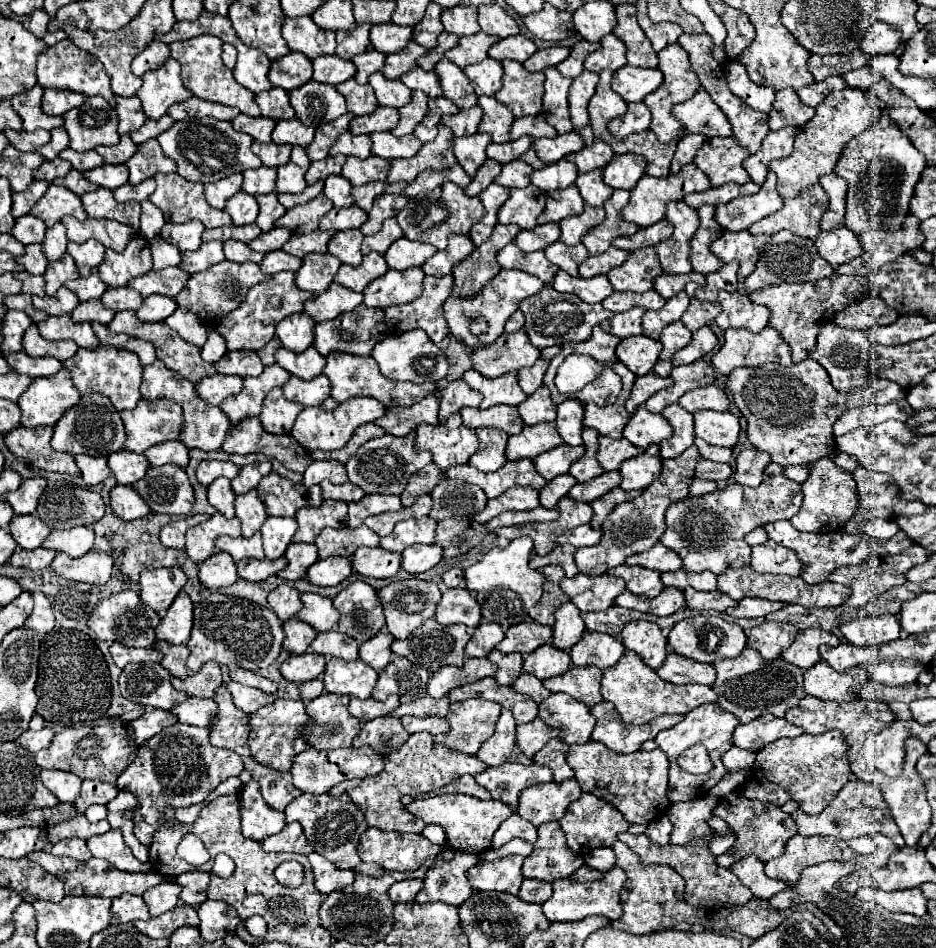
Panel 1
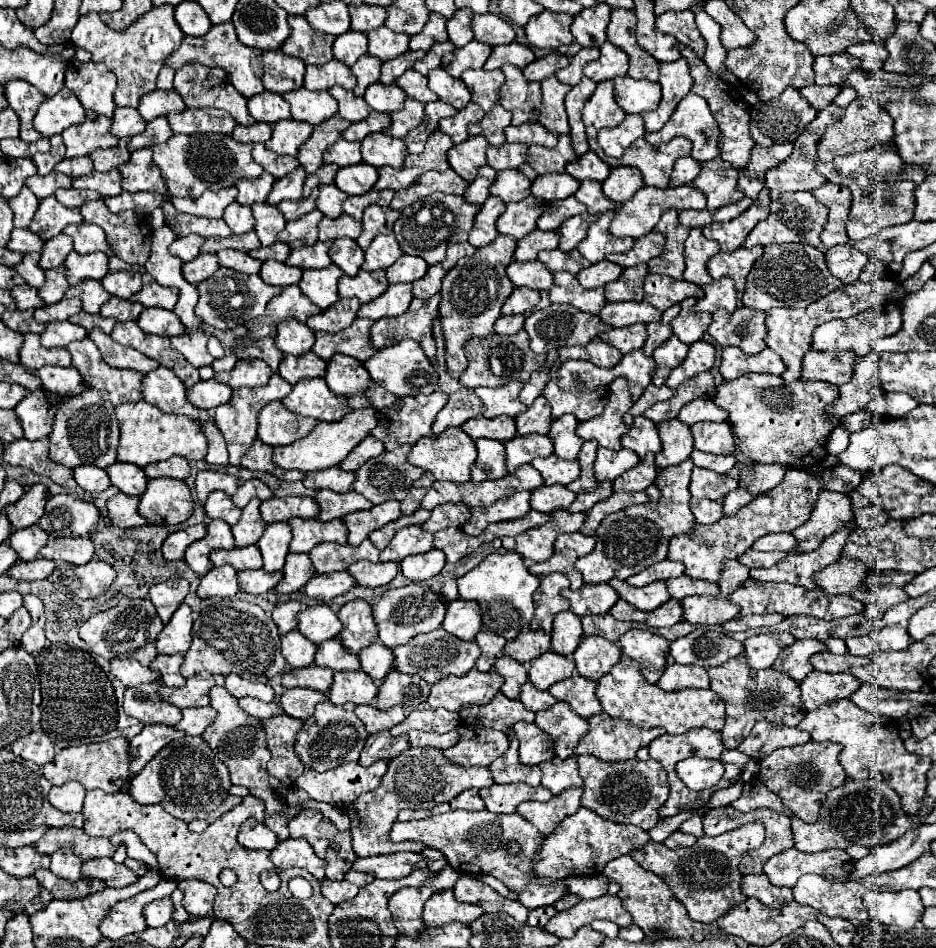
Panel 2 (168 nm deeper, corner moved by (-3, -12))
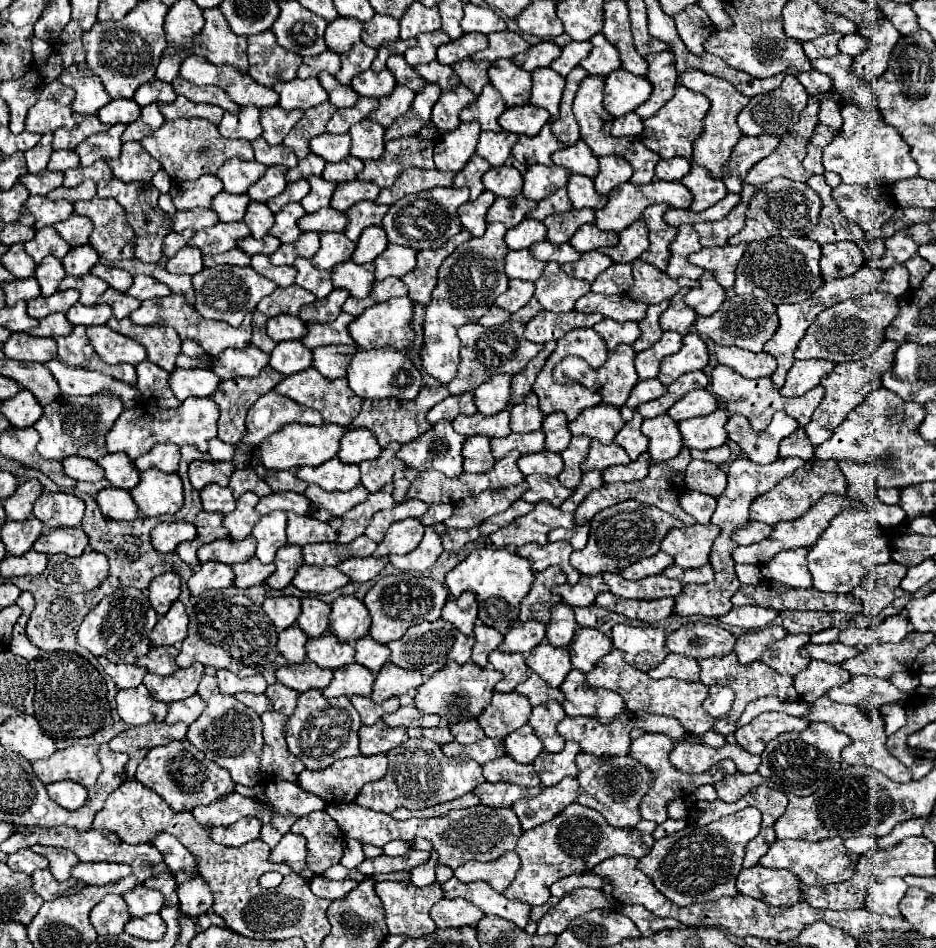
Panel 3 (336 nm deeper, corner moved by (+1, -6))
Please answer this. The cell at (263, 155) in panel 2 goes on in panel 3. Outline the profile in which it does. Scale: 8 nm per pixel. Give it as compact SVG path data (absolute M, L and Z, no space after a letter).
M257 137L255 141L251 141L253 149L255 149L255 161L263 163L263 165L285 165L285 167L295 167L297 165L297 157L293 155L293 151L289 151L285 145L269 145L265 143L263 137Z

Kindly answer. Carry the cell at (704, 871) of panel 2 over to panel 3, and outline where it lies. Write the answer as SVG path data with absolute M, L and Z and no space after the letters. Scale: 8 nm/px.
M745 807L733 815L721 817L705 827L687 825L685 829L657 839L651 851L639 859L637 869L643 871L653 885L675 905L685 907L691 903L715 901L725 895L737 895L735 879L741 871L745 845L761 831L761 813Z

